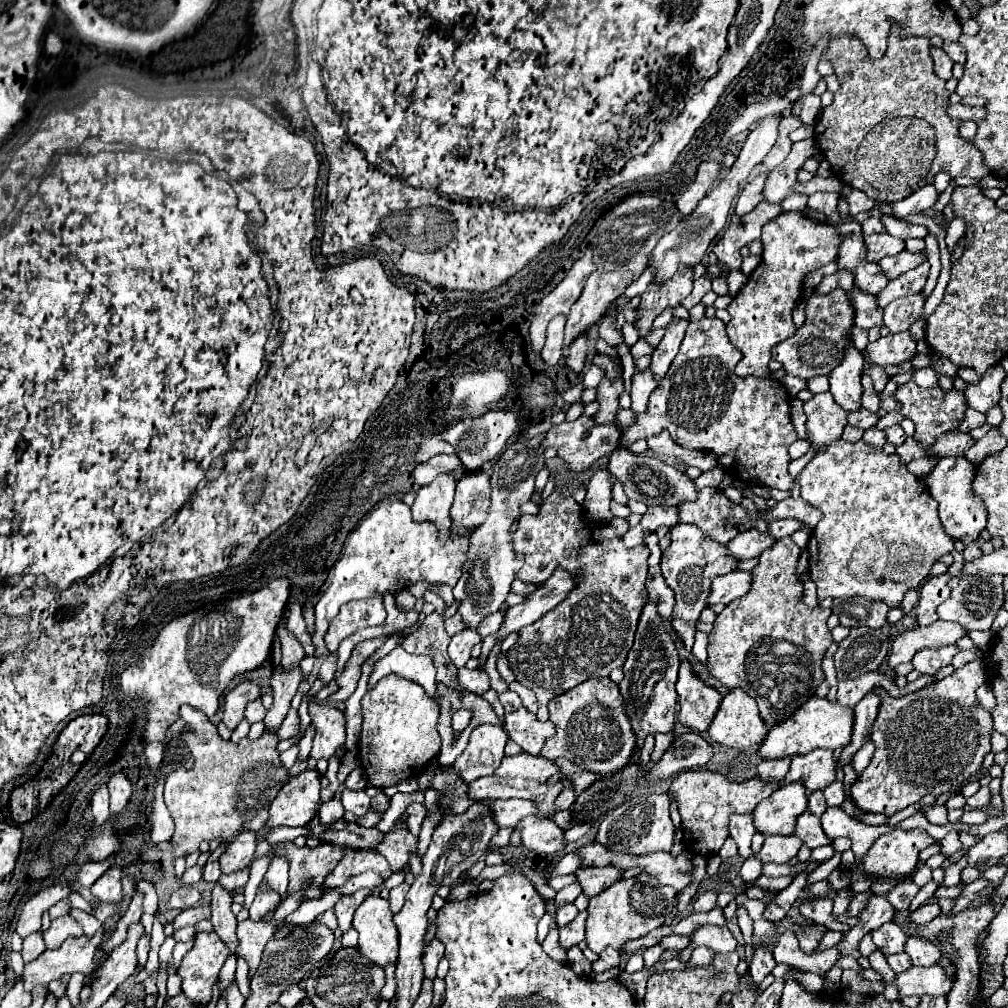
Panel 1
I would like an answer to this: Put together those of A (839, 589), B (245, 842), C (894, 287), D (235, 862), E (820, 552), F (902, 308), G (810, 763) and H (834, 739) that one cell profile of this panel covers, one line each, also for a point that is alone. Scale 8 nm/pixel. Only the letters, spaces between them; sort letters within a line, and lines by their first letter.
A E
B D
C
F
G
H

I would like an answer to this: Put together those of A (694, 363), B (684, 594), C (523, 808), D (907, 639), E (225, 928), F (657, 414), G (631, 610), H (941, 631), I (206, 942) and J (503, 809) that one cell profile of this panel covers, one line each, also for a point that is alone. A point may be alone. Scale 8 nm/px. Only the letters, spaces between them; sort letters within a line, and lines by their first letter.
A F
B
C J
D H
E
G
I

